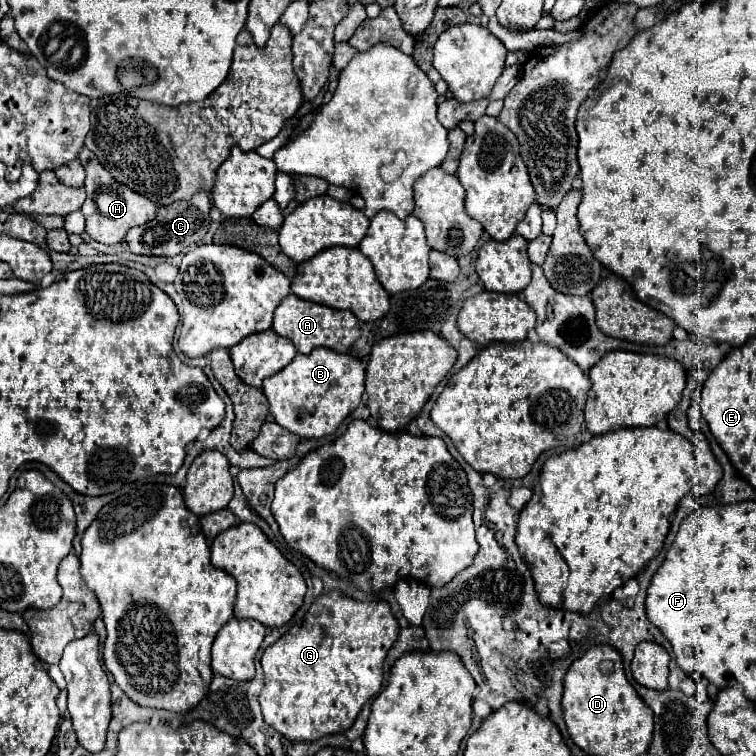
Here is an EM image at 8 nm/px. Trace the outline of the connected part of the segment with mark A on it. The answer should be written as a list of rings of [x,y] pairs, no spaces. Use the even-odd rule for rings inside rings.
[[[293,293],[285,297],[281,305],[275,309],[273,331],[283,337],[289,337],[299,353],[311,353],[315,347],[329,347],[337,353],[347,353],[351,345],[361,337],[359,319],[351,311],[337,311],[325,305],[317,305],[317,303],[299,299]]]

